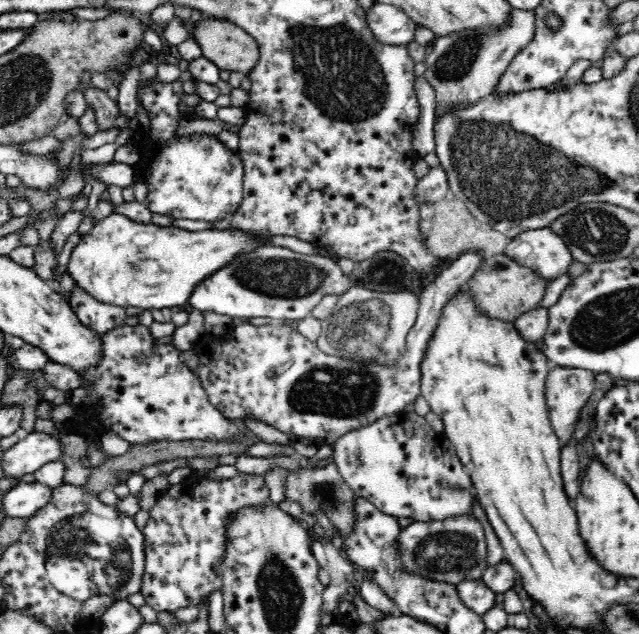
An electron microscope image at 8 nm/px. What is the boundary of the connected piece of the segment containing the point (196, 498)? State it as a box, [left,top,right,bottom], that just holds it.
[140,472,271,613]

